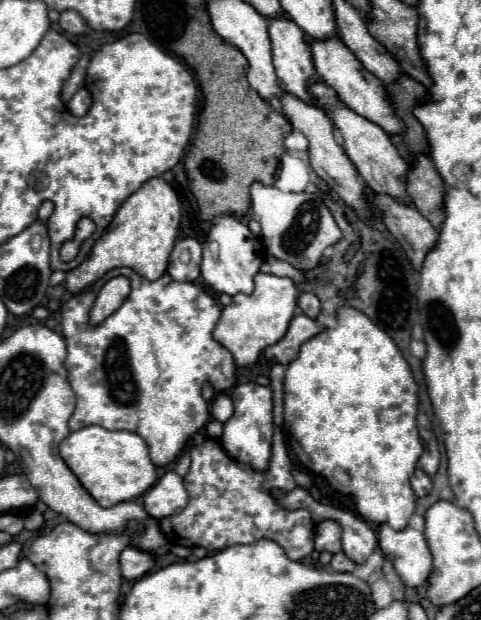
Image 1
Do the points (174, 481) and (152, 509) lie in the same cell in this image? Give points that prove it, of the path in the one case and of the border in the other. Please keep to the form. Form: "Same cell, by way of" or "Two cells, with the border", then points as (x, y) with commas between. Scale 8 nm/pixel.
Same cell, by way of (175, 494), (149, 502)

